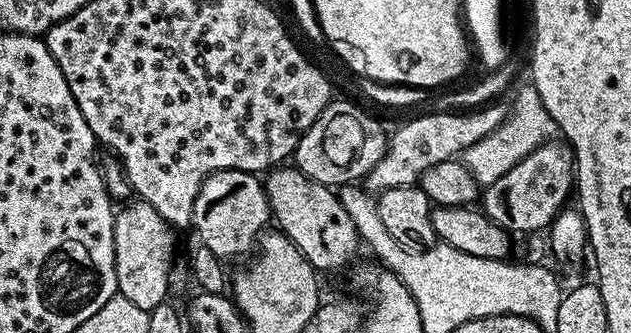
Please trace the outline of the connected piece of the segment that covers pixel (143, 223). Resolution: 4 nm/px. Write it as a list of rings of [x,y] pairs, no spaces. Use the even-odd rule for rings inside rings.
[[[132,200],[124,209],[120,208],[113,223],[113,249],[117,271],[118,296],[129,299],[129,303],[150,311],[168,300],[167,289],[172,288],[171,260],[175,257],[176,230],[161,219],[147,201]]]

